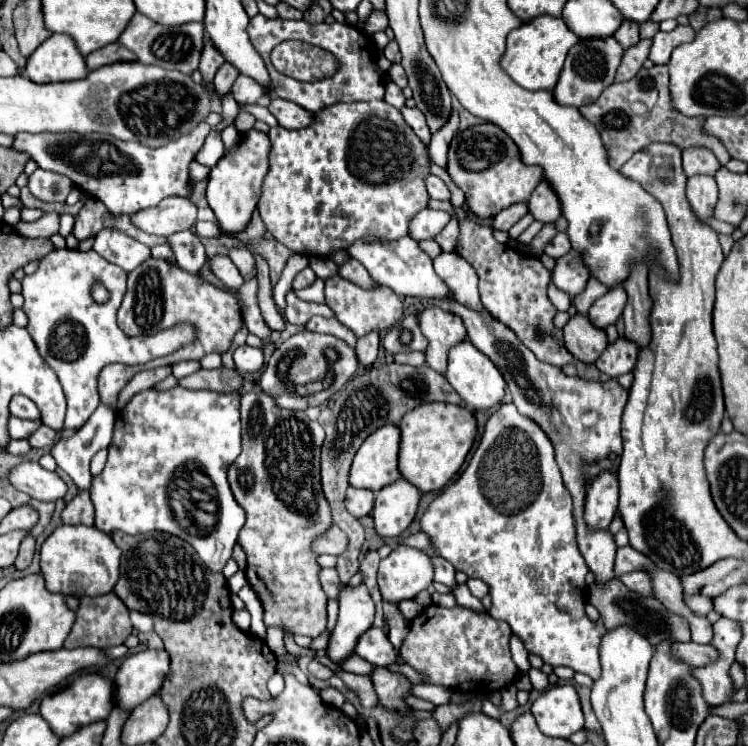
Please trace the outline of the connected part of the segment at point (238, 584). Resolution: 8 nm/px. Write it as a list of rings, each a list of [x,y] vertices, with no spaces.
[[[238,570],[227,580],[227,584],[230,592],[237,594],[243,586],[248,584],[245,572]]]

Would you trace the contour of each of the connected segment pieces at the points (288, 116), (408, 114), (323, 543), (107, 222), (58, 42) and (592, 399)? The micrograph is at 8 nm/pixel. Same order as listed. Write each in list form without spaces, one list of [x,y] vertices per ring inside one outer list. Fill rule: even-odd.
[[[271,99],[267,109],[277,117],[279,125],[283,125],[285,129],[301,129],[301,127],[307,127],[313,119],[313,113],[311,111],[305,111],[303,107],[299,107],[297,103],[289,103],[285,99]]]
[[[403,107],[401,109],[405,121],[413,127],[413,131],[423,139],[423,143],[429,143],[429,137],[431,137],[431,131],[427,127],[427,121],[425,121],[425,115],[417,109],[417,107]]]
[[[331,527],[331,531],[327,531],[327,535],[319,537],[319,541],[315,541],[315,553],[341,555],[347,549],[347,545],[349,545],[347,533],[341,531],[339,527]]]
[[[87,199],[85,205],[81,207],[81,211],[75,217],[75,227],[73,227],[73,235],[83,241],[91,235],[97,235],[103,227],[118,227],[120,231],[127,233],[135,240],[147,245],[149,248],[157,244],[168,245],[166,237],[147,234],[136,228],[132,223],[129,215],[120,215],[113,217],[107,215],[107,207],[103,207],[103,203],[99,203],[99,199]]]
[[[51,35],[27,59],[25,75],[35,83],[71,81],[87,75],[85,59],[67,35]]]
[[[445,299],[445,305],[451,313],[459,315],[467,327],[469,341],[501,371],[505,377],[507,389],[511,391],[517,411],[533,419],[551,439],[557,455],[557,465],[563,475],[563,483],[573,497],[573,517],[577,531],[577,545],[585,557],[589,569],[597,575],[597,583],[613,579],[613,561],[615,561],[615,539],[609,531],[595,531],[587,527],[583,519],[583,503],[587,495],[587,473],[585,467],[607,459],[611,453],[621,455],[621,417],[627,405],[627,389],[623,389],[617,379],[607,383],[585,381],[579,377],[565,375],[559,367],[539,361],[515,335],[511,327],[501,323],[497,317],[489,315],[485,309],[471,309],[455,299]]]

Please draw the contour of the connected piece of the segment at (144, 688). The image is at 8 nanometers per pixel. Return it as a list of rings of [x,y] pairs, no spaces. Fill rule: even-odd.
[[[139,651],[129,655],[115,675],[115,701],[121,711],[133,711],[143,701],[157,695],[169,671],[165,651]]]

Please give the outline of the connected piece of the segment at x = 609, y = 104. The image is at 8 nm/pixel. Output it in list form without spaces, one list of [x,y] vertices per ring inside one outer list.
[[[653,65],[651,69],[641,67],[639,73],[623,83],[613,83],[603,91],[603,95],[589,105],[583,105],[579,111],[585,119],[589,119],[597,131],[601,133],[603,145],[607,149],[609,165],[613,169],[621,169],[621,165],[639,149],[647,147],[649,143],[655,141],[665,141],[665,143],[675,143],[681,149],[693,147],[693,145],[705,145],[715,151],[717,159],[721,165],[727,163],[729,153],[723,147],[721,139],[715,135],[707,135],[703,131],[705,117],[687,117],[681,115],[673,105],[671,91],[669,91],[669,71],[667,65]]]

